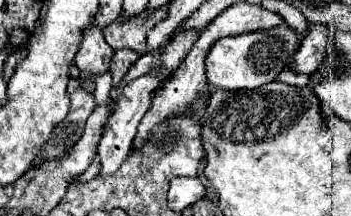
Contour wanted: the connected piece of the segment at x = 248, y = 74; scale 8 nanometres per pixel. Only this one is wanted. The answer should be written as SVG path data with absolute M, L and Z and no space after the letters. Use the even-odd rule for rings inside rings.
M287 23L277 25L275 29L265 31L253 31L245 35L233 35L219 39L213 45L213 51L207 57L207 77L209 77L209 89L255 89L263 83L269 83L277 79L277 75L289 65L291 57L297 53L301 45L301 33L297 33Z

